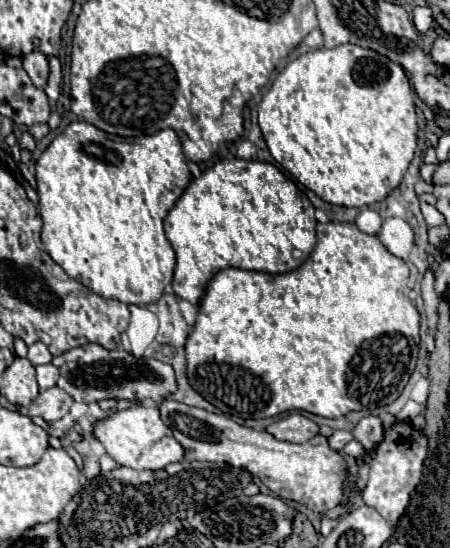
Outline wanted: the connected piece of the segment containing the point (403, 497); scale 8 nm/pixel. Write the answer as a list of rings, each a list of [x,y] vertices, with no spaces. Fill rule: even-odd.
[[[388,433],[384,437],[384,441],[374,449],[372,453],[372,463],[370,463],[370,479],[366,483],[366,489],[362,491],[362,499],[366,505],[374,507],[386,521],[390,521],[392,525],[398,523],[400,515],[404,513],[412,491],[416,489],[416,485],[420,483],[422,477],[422,465],[424,465],[424,457],[426,457],[426,447],[428,441],[422,433],[414,433],[412,437],[416,437],[414,445],[408,441],[396,441],[392,443],[388,439]]]

